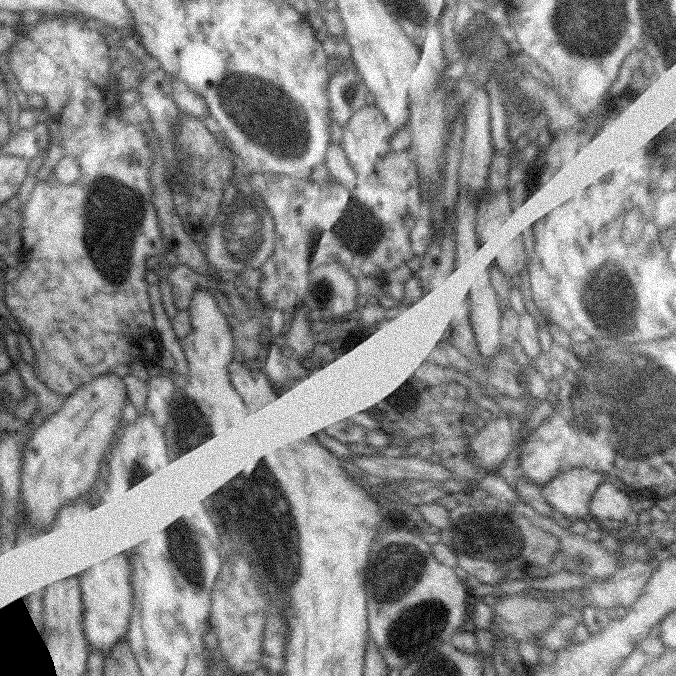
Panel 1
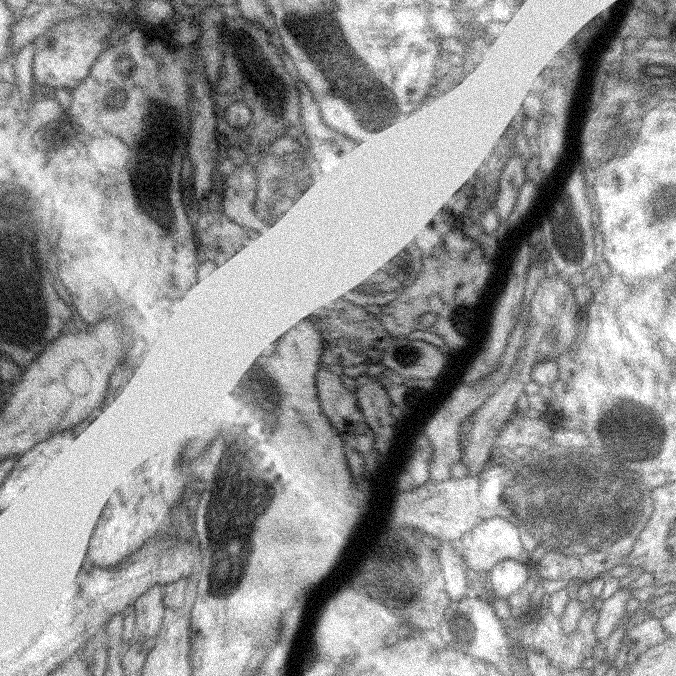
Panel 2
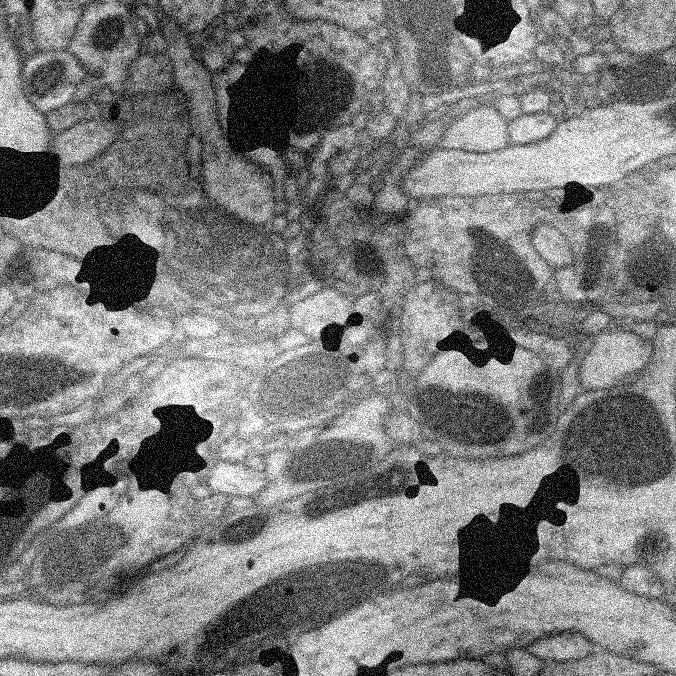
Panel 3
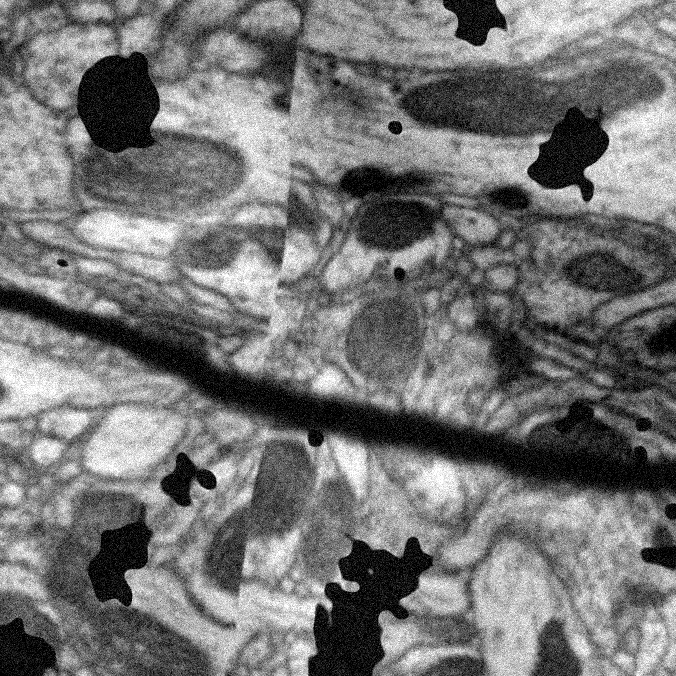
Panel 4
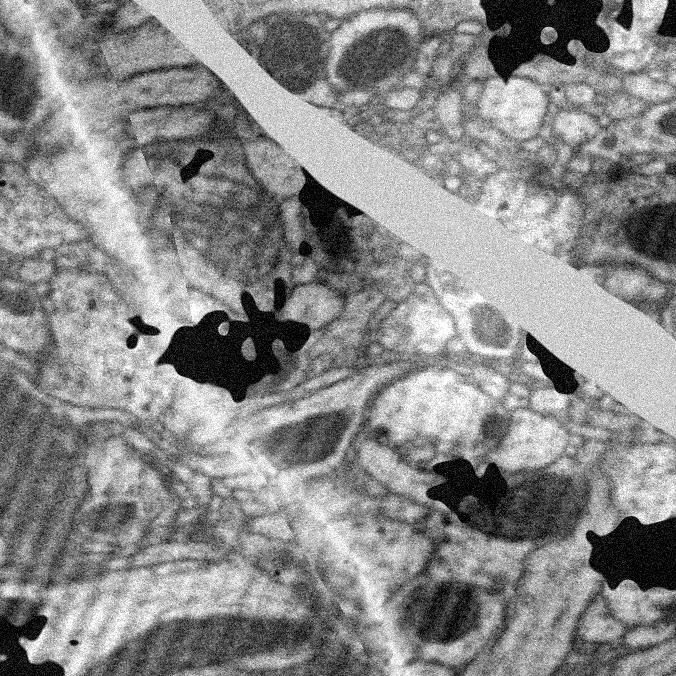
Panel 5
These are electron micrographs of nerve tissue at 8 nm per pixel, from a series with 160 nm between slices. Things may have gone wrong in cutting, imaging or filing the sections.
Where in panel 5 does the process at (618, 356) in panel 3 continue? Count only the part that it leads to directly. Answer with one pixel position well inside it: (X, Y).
(534, 439)

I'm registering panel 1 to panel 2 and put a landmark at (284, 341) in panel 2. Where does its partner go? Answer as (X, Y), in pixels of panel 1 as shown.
(202, 353)

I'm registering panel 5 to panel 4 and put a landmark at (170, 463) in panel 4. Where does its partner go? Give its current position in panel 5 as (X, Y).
(483, 87)

